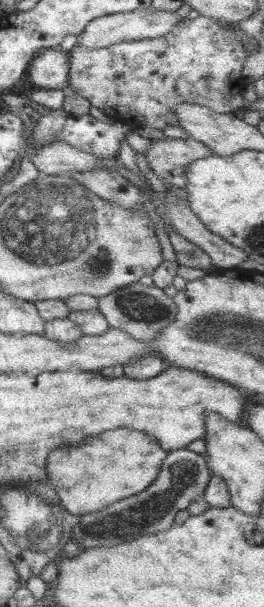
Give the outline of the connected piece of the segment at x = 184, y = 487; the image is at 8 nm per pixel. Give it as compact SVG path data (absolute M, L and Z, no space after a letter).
M185 448L169 451L158 476L146 490L114 501L98 512L79 515L80 522L72 527L71 539L77 540L82 550L86 550L97 546L116 546L140 535L168 530L175 522L177 512L187 510L191 502L204 500L203 496L211 475L207 457Z

